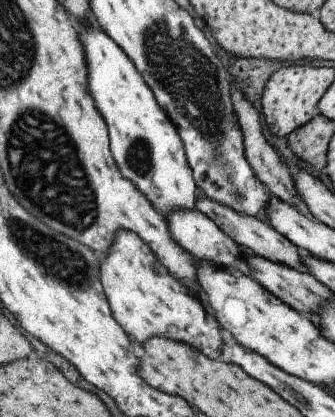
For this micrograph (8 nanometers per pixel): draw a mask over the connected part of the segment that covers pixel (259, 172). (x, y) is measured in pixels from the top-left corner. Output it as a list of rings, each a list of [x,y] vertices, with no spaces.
[[[230,85],[230,100],[232,101],[233,111],[235,112],[238,127],[242,131],[242,144],[244,149],[245,159],[251,166],[255,177],[263,184],[267,186],[270,191],[271,197],[277,198],[279,201],[287,203],[291,207],[299,210],[300,212],[306,212],[303,200],[296,194],[294,186],[294,179],[289,173],[289,169],[275,152],[275,149],[267,144],[267,141],[263,138],[261,133],[261,123],[259,123],[259,115],[257,110],[243,97],[243,94]]]

